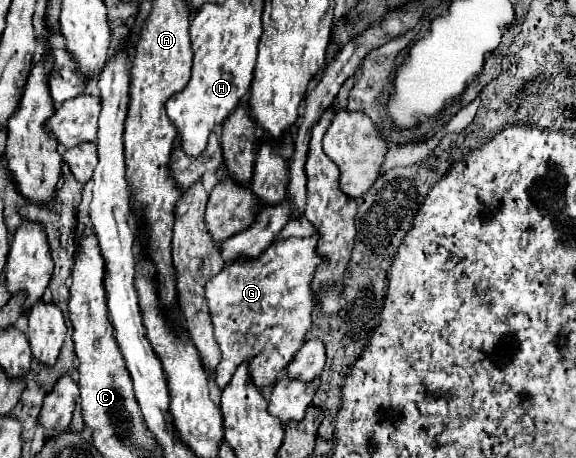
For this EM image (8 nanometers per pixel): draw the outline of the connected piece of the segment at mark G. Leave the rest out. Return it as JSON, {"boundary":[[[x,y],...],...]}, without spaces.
{"boundary":[[[316,236],[288,238],[270,244],[266,252],[262,252],[256,260],[236,260],[232,264],[226,264],[226,268],[222,268],[220,274],[208,280],[208,284],[204,286],[204,298],[208,302],[208,312],[214,324],[214,338],[222,352],[222,360],[214,370],[214,382],[220,390],[228,386],[236,368],[244,362],[248,364],[248,374],[256,388],[272,386],[276,382],[276,376],[300,350],[300,346],[304,344],[304,334],[310,330],[310,316],[314,308],[310,280],[314,276],[314,270],[322,262],[324,260],[316,252]]]}

